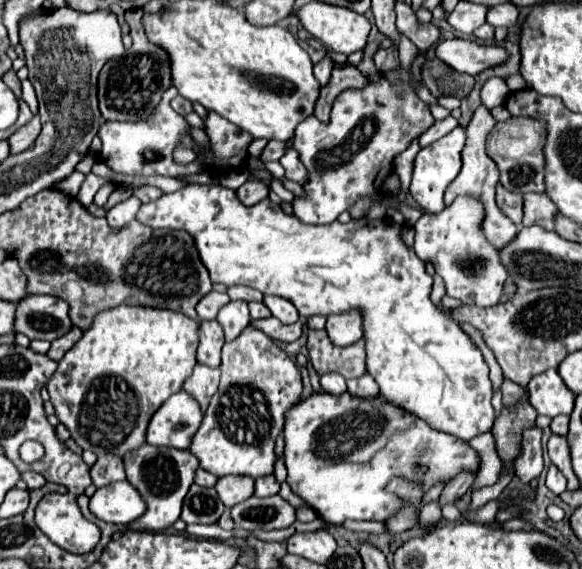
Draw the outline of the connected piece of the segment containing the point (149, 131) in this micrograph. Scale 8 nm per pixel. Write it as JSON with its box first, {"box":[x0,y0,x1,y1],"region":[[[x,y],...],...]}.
{"box":[98,86,204,176],"region":[[[171,86],[162,94],[162,100],[154,114],[150,114],[146,120],[136,122],[104,122],[100,126],[98,136],[102,138],[102,150],[100,160],[116,174],[128,174],[128,176],[188,176],[204,172],[204,162],[198,158],[192,164],[178,164],[174,162],[174,148],[178,144],[194,150],[196,142],[192,136],[188,136],[190,124],[178,116],[170,106],[171,99],[176,97],[178,91]]]}

